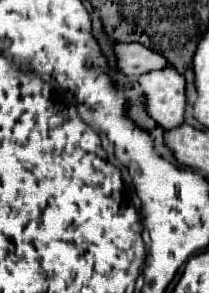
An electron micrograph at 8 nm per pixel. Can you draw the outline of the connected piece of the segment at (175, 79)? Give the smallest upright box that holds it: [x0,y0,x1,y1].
[139,69,187,129]

